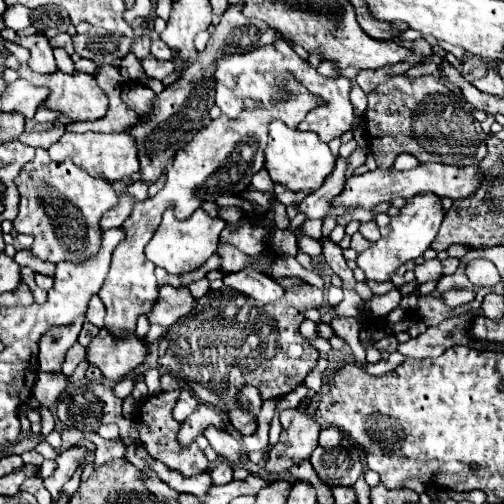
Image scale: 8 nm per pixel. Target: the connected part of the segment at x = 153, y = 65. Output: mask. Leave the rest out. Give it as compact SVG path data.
M146 56L142 60L142 68L148 76L158 78L158 80L164 80L170 72L174 72L174 64L170 60L156 60L152 56Z

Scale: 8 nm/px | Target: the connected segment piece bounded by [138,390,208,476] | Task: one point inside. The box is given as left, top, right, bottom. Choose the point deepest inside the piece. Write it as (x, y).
(157, 428)

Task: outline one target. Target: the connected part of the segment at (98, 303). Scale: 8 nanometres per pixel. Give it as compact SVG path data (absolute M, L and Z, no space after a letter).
M92 296L90 304L88 304L88 312L86 312L86 318L96 324L96 326L104 326L104 316L106 316L106 308L102 304L102 300L98 296Z

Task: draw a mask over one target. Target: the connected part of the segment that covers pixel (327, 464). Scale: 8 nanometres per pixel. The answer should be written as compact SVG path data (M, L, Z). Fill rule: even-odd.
M324 428L320 432L318 448L314 450L310 462L318 474L318 478L334 488L334 486L352 486L360 474L364 474L360 450L348 442L338 428Z

